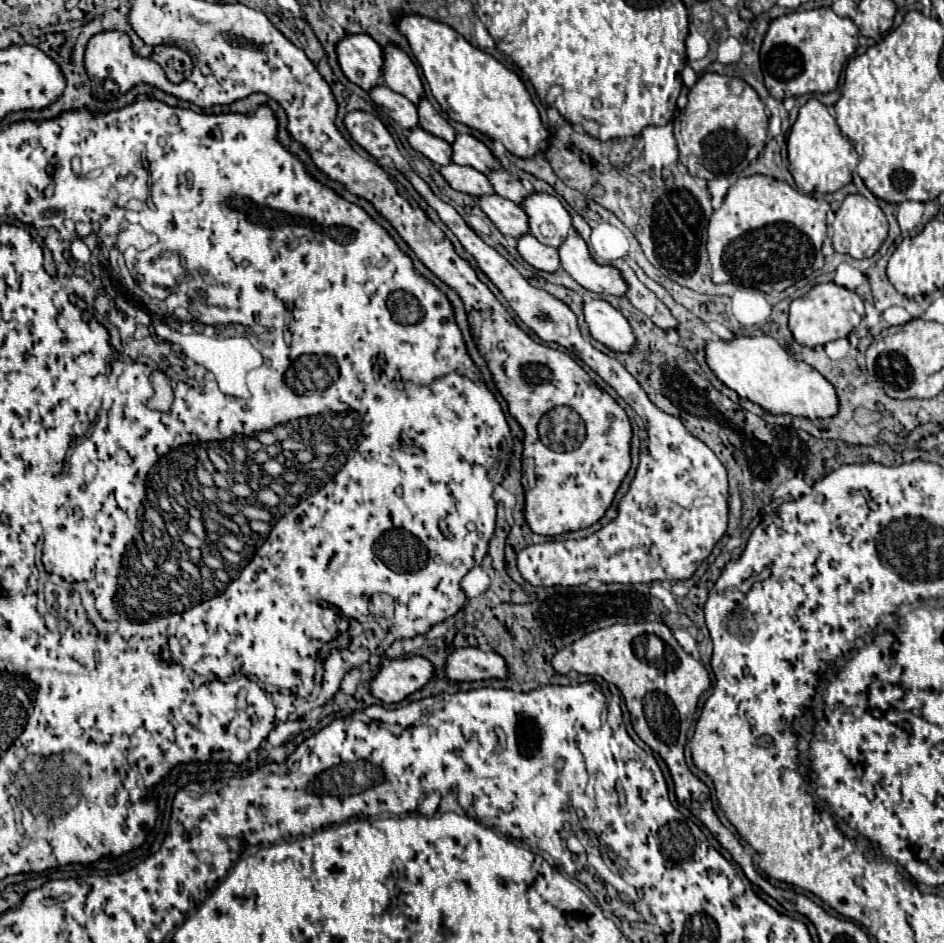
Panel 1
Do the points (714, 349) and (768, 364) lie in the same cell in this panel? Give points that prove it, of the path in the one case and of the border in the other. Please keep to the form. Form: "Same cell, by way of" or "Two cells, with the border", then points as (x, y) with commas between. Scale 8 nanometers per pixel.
Same cell, by way of (741, 354)

